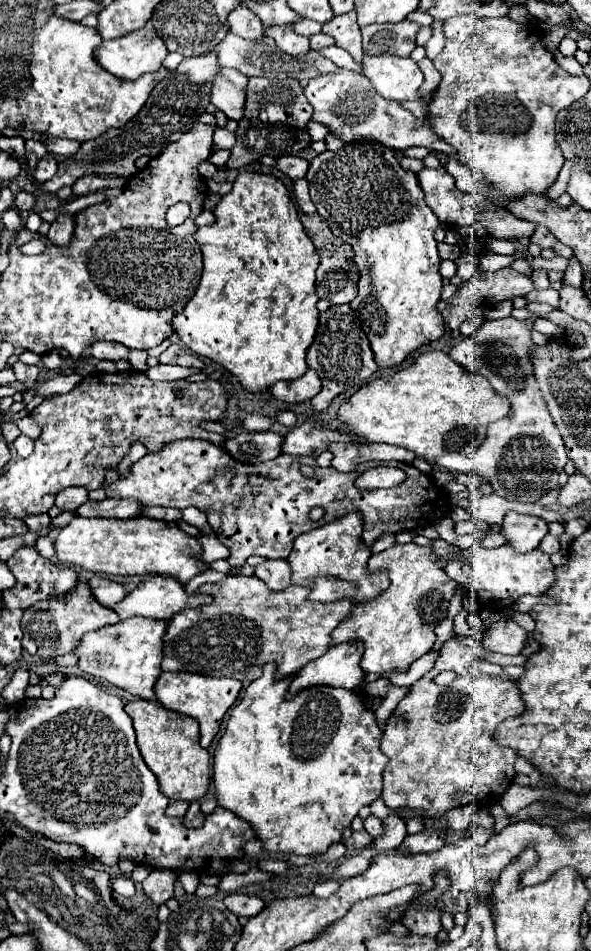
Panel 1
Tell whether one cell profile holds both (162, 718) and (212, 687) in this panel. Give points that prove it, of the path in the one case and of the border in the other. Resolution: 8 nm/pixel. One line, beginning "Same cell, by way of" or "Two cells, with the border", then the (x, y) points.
Two cells, with the border (156, 701), (161, 706), (167, 708), (167, 710), (174, 710), (179, 712), (179, 714), (195, 718), (199, 723), (199, 744), (204, 749), (207, 749)

